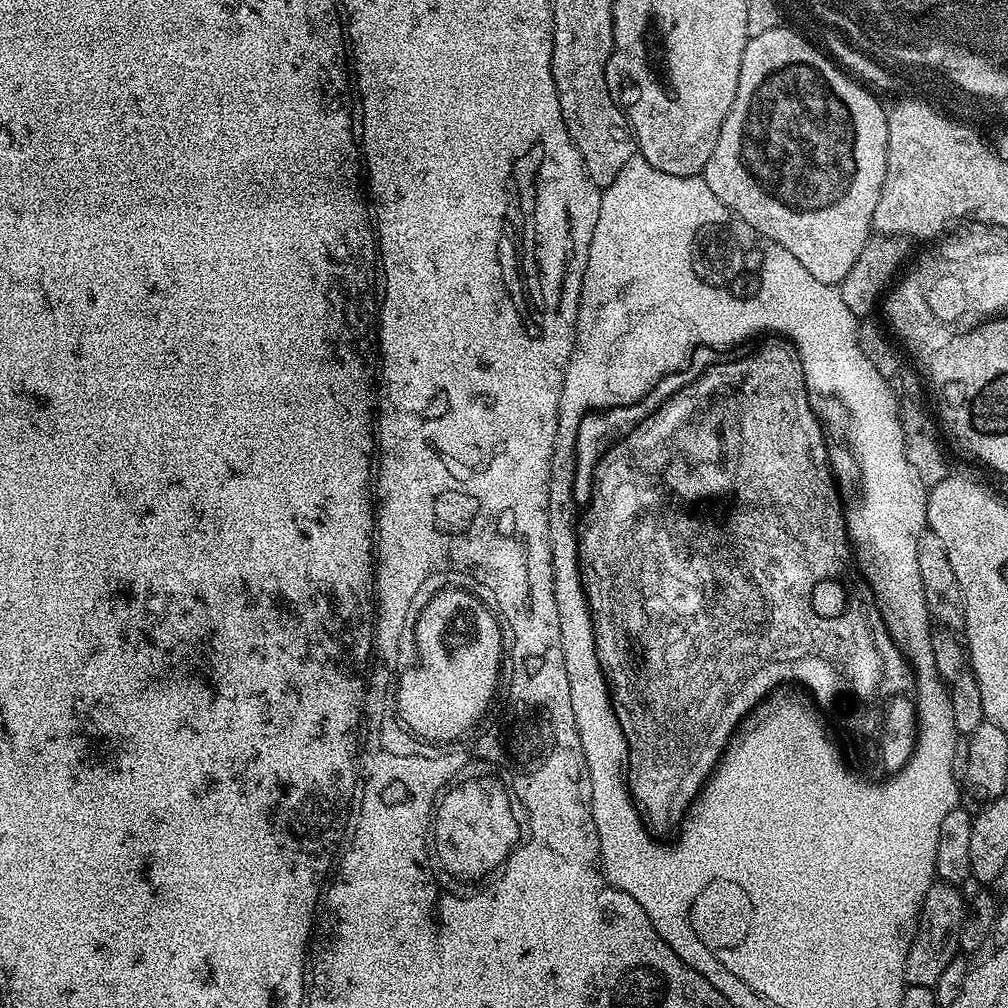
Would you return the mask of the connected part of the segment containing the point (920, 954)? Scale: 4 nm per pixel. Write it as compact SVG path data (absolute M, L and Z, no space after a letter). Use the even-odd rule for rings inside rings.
M934 882L930 890L926 890L926 898L920 907L920 923L916 925L916 937L906 954L905 985L935 989L938 978L942 978L942 970L946 970L960 952L960 931L966 911L966 896L960 891L957 885L943 882Z

